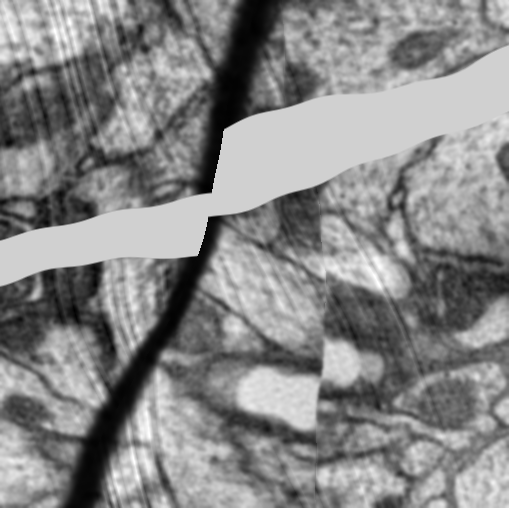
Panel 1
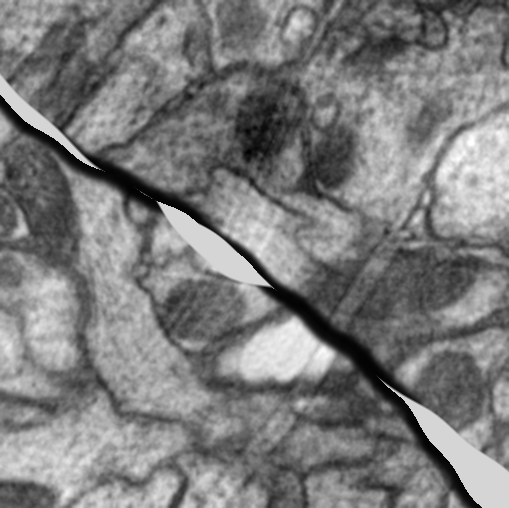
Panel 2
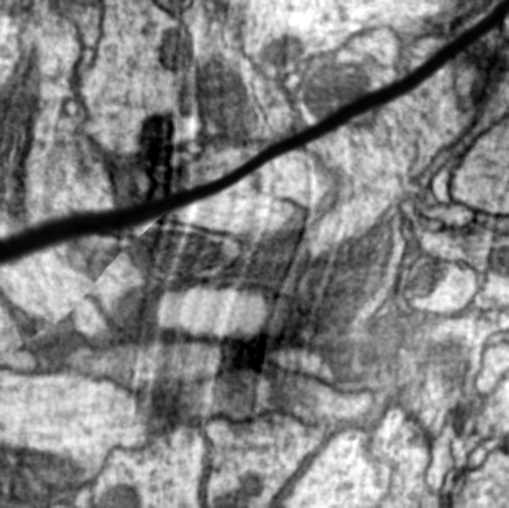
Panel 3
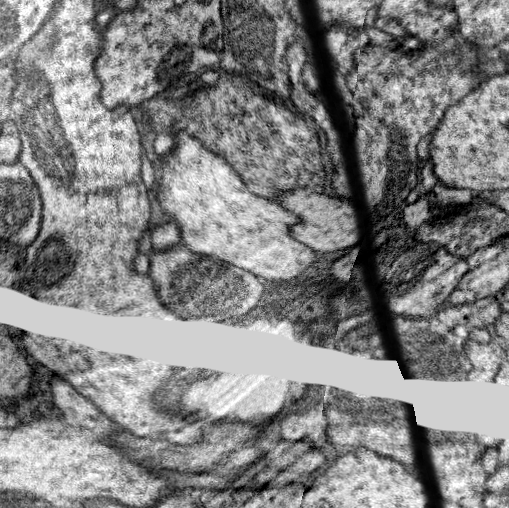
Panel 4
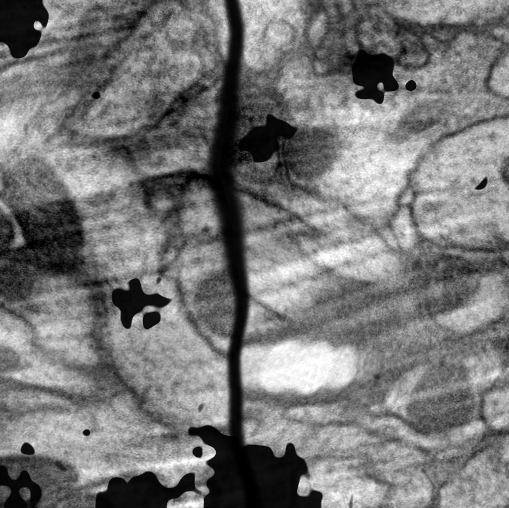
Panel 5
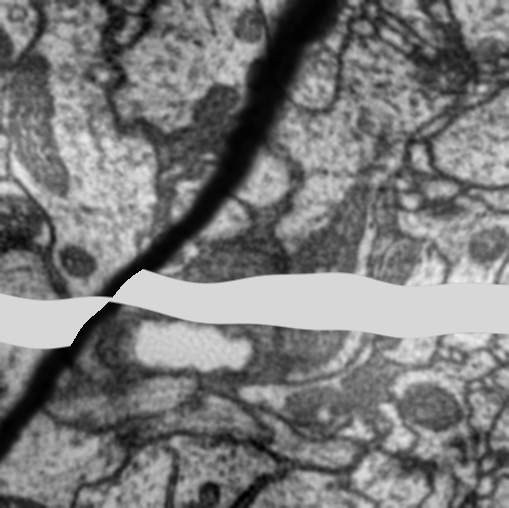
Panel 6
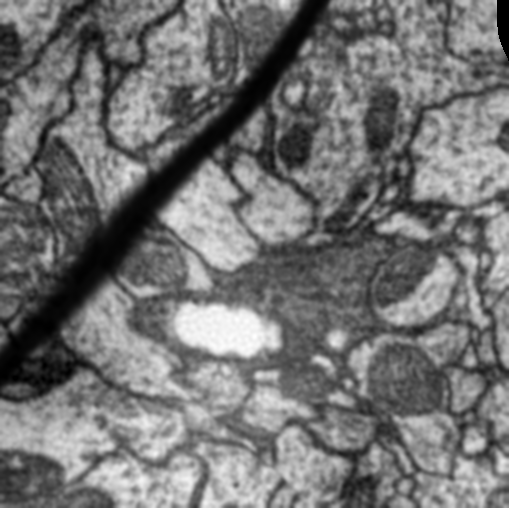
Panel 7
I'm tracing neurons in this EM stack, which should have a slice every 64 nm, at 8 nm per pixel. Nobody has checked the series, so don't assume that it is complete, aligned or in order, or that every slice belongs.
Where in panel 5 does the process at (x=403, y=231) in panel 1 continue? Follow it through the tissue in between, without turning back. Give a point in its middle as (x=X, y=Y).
(x=404, y=228)

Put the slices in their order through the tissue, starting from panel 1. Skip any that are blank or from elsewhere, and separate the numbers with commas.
1, 5, 2, 7, 4, 6, 3

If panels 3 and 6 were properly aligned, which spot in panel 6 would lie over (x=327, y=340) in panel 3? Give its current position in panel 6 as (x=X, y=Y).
(x=294, y=385)

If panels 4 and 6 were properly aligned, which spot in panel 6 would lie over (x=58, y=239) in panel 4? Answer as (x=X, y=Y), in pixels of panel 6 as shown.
(x=76, y=243)

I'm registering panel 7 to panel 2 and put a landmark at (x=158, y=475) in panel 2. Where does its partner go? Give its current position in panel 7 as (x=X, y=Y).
(x=179, y=461)

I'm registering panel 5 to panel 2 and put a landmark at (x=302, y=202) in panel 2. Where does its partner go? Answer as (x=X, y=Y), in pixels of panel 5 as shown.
(x=275, y=192)

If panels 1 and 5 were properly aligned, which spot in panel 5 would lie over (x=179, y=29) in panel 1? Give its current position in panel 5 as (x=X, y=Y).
(x=183, y=13)

